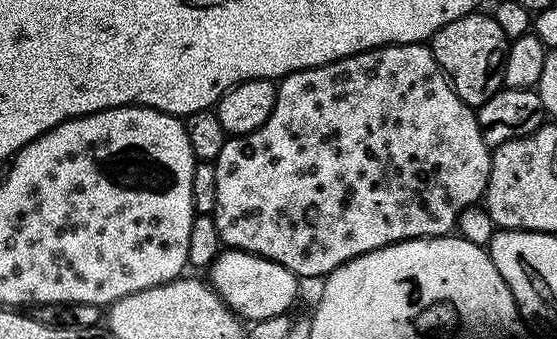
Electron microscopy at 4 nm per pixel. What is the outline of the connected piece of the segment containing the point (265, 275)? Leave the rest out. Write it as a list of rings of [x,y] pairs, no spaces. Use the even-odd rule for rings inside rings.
[[[226,249],[209,269],[209,283],[235,315],[249,322],[288,313],[299,290],[300,279],[280,263],[239,249]]]

